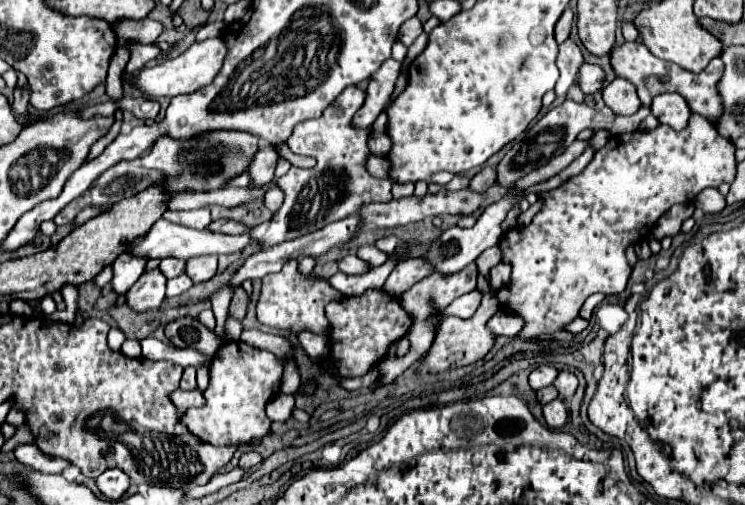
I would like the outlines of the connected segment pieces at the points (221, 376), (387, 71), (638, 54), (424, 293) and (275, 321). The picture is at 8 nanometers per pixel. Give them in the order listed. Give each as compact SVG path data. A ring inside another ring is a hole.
M242 340L226 342L210 362L210 384L204 390L206 404L184 410L182 424L198 440L214 446L240 446L254 438L264 438L272 426L272 420L266 416L266 404L280 392L284 362L288 360L290 356L280 360L272 352L252 348Z
M388 58L370 78L368 84L368 96L364 106L358 110L358 114L354 116L354 126L360 128L368 128L374 124L376 116L386 108L392 92L394 92L394 84L396 78L400 76L400 62L396 62L394 58Z
M626 42L622 44L620 48L616 48L612 52L612 68L616 72L616 76L620 78L626 78L630 80L636 88L638 88L638 96L642 100L644 106L650 106L650 100L660 92L676 92L680 94L690 110L694 114L702 114L704 118L708 118L712 124L718 122L718 118L722 116L722 96L718 94L718 78L722 78L722 60L720 58L714 58L706 70L702 70L700 74L694 74L694 72L688 72L684 68L680 68L678 64L672 64L672 62L666 62L666 60L660 60L660 58L654 58L648 48L640 42Z
M472 262L456 274L432 274L424 278L404 292L400 302L412 314L412 320L420 322L430 314L444 310L458 296L472 292L476 288L476 280L478 268Z
M290 260L280 272L262 278L262 294L256 306L256 314L262 324L272 328L286 328L292 332L310 330L326 336L328 320L324 314L324 306L336 298L342 298L342 294L334 290L326 280L298 274L298 260Z

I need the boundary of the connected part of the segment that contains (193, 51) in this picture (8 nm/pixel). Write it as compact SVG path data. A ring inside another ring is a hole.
M210 38L204 42L194 42L186 52L182 52L176 58L164 60L162 64L156 64L154 68L144 68L134 76L124 76L128 82L134 82L142 92L148 96L160 98L160 96L178 96L178 94L190 94L196 92L200 86L206 86L214 80L214 76L220 72L222 62L226 58L226 42L224 38Z

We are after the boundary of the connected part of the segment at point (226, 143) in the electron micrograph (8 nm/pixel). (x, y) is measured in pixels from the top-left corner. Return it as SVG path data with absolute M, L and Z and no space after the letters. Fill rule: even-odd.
M208 130L206 134L188 140L174 140L168 134L162 134L150 152L142 154L136 160L122 160L104 174L100 174L94 186L90 186L82 196L78 196L62 212L56 214L54 224L56 226L70 224L82 208L112 206L122 198L132 198L140 194L148 186L162 186L166 192L176 192L176 194L186 190L192 192L220 190L232 178L246 172L246 166L250 166L250 158L254 158L258 148L260 148L258 136L238 130ZM118 180L120 180L120 190L118 190Z

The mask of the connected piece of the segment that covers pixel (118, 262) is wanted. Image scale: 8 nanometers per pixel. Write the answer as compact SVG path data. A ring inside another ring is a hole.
M122 252L112 264L114 266L112 288L118 294L126 294L126 290L130 290L130 286L144 274L146 262L148 262L148 258L144 258L144 256L134 256L130 252Z

